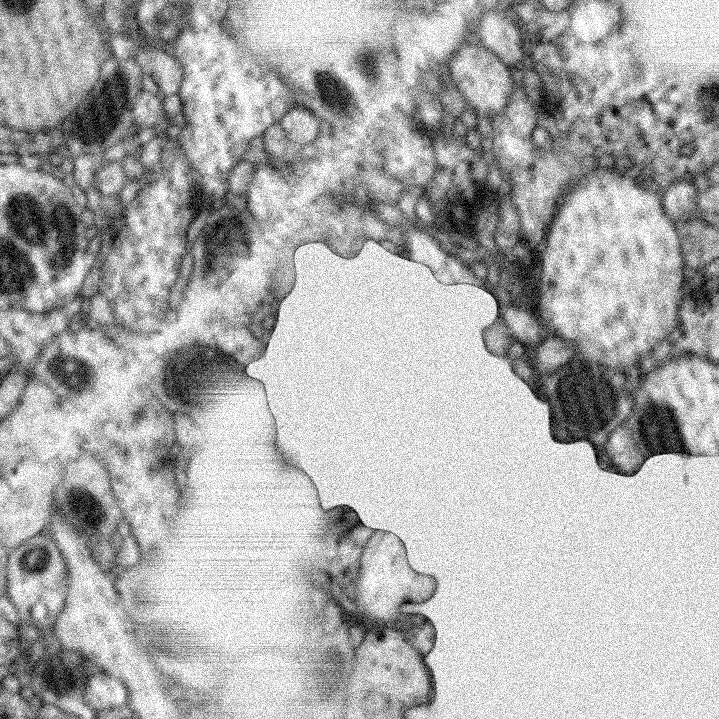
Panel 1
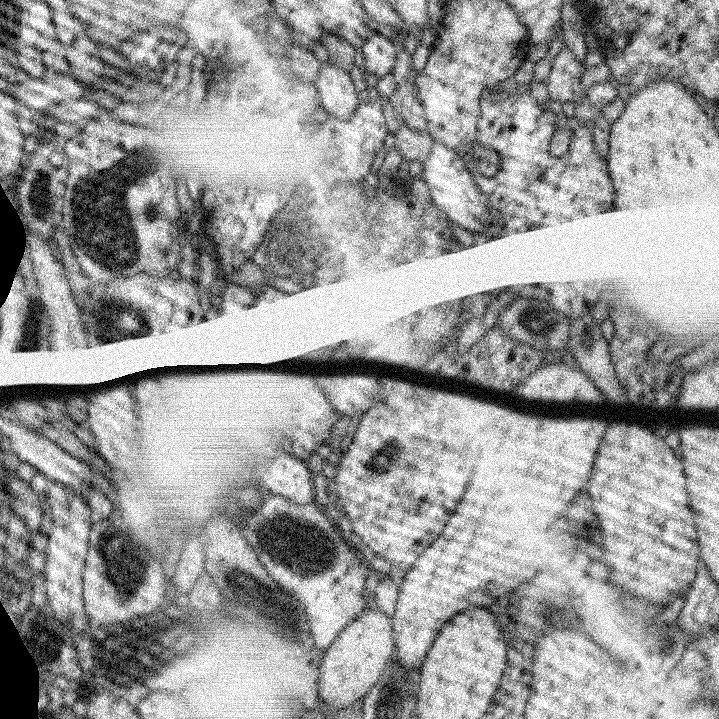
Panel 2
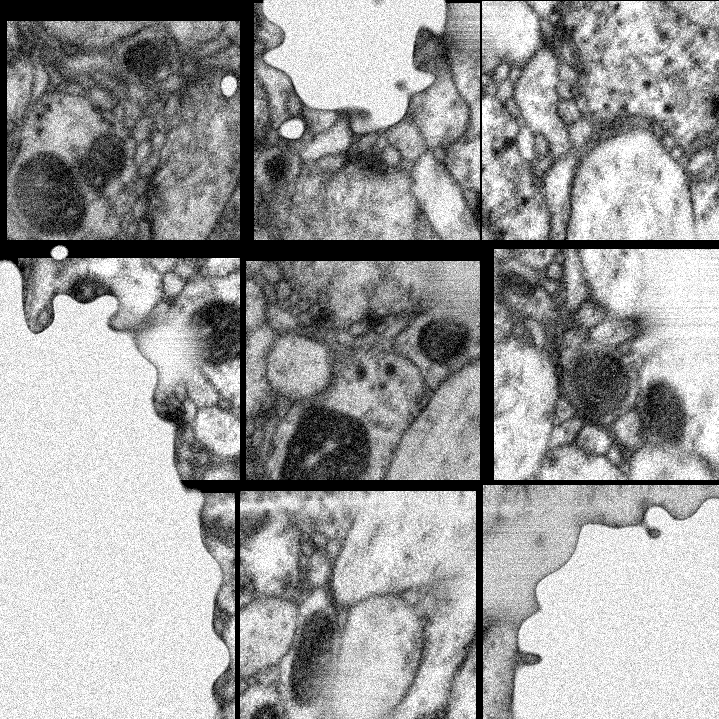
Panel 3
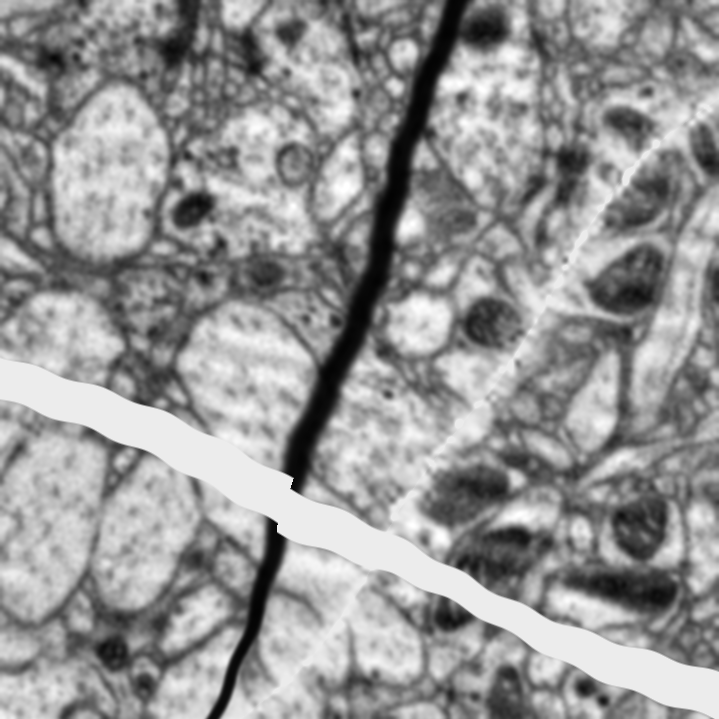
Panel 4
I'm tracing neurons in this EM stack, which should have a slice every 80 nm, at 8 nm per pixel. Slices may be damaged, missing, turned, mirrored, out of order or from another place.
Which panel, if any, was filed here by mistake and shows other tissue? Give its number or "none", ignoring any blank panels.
none

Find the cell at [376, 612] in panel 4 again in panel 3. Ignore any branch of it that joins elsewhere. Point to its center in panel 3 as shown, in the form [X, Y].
[256, 636]

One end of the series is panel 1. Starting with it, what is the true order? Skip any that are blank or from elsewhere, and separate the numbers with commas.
1, 3, 2, 4

